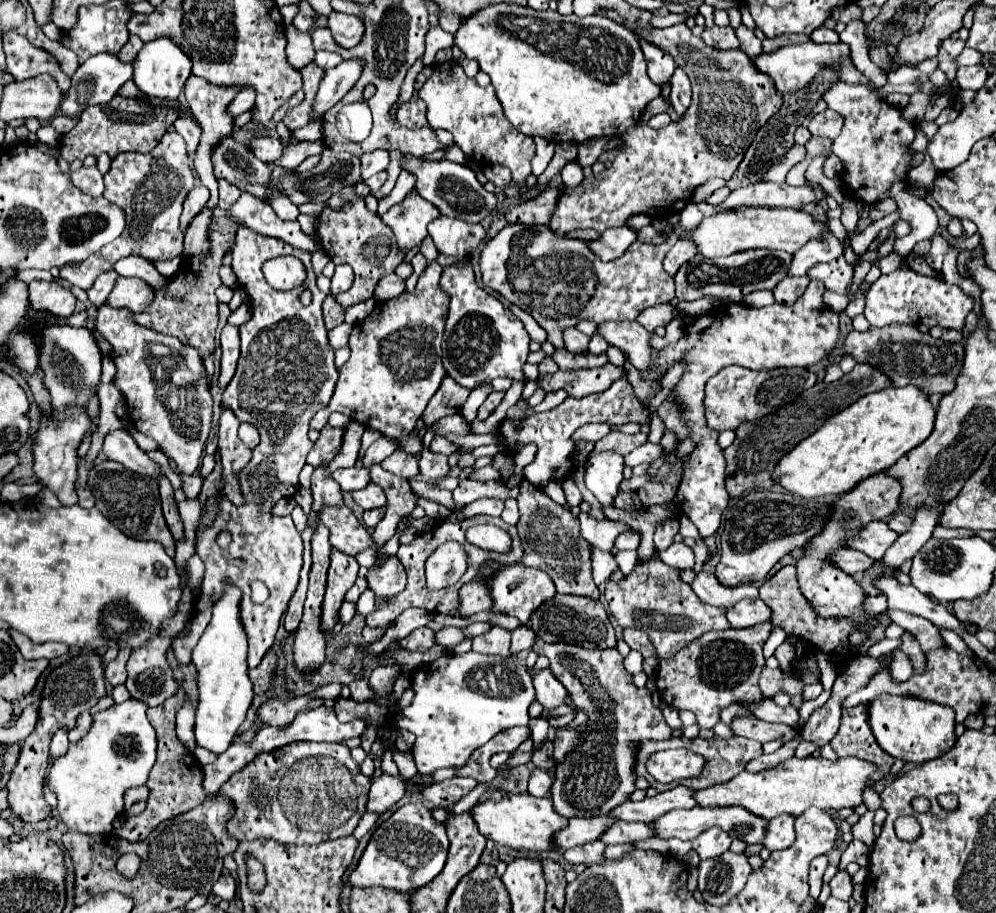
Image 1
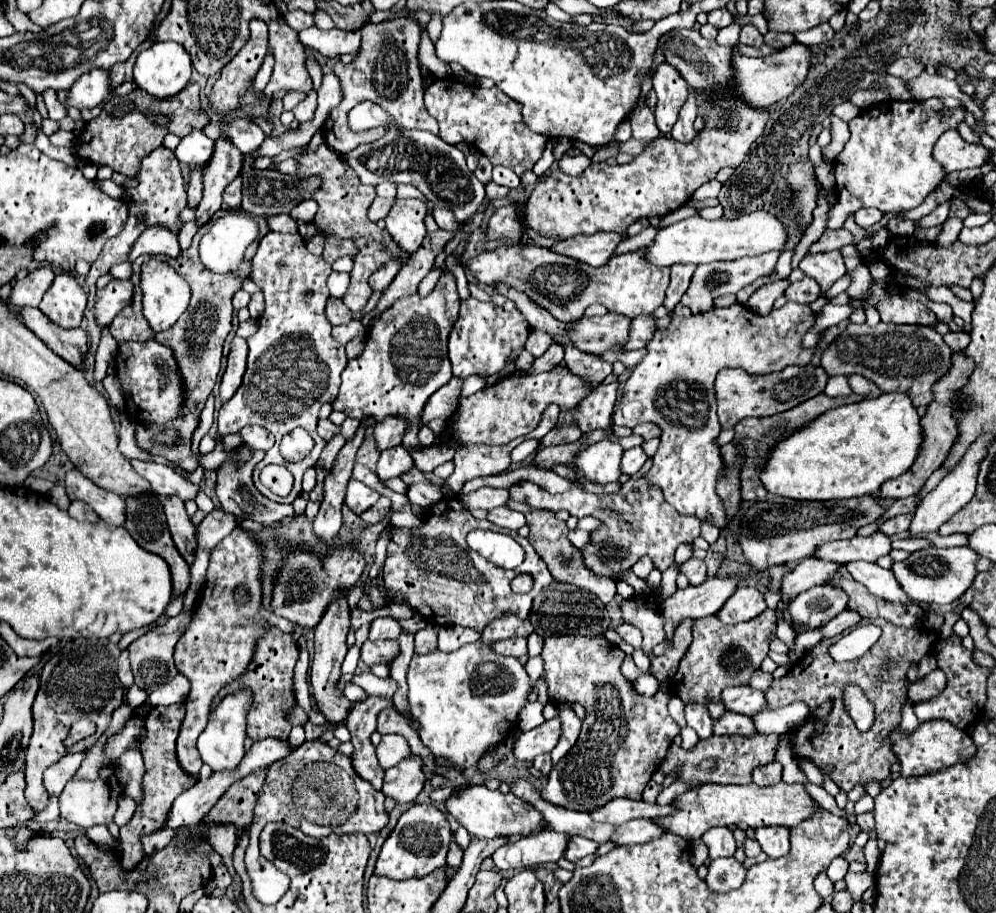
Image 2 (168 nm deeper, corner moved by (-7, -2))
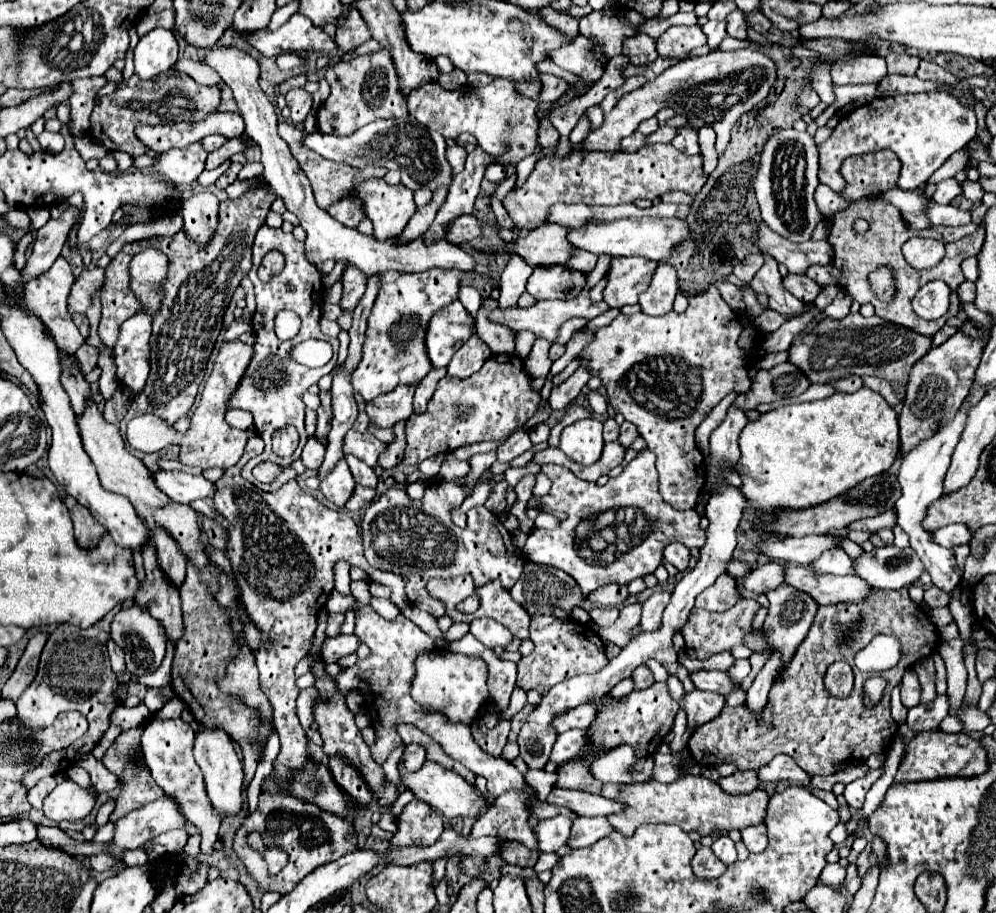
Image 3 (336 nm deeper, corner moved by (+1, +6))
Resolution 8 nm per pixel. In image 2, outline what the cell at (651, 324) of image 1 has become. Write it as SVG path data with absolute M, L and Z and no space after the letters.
M639 315L631 321L631 337L629 343L625 345L627 351L631 349L641 349L647 345L647 341L651 341L651 335L655 333L657 327L657 319L653 315Z

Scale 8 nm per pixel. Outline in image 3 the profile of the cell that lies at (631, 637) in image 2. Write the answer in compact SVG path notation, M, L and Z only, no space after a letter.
M595 607L595 609L589 611L591 621L597 623L597 625L611 625L617 619L617 615L619 615L619 611L615 607L613 609L599 609L599 607Z

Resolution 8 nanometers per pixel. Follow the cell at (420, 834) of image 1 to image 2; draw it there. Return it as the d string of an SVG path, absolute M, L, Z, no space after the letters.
M415 803L409 811L405 811L399 817L395 829L385 839L375 865L375 875L391 877L395 881L425 877L427 873L433 873L435 869L445 867L449 841L451 841L451 829L445 815L431 803L421 803L421 805Z

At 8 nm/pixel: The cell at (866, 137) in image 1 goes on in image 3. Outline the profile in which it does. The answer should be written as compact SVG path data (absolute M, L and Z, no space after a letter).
M941 91L877 99L841 117L831 137L819 145L819 179L833 191L843 191L845 181L839 175L839 165L845 157L891 149L903 163L897 187L917 189L955 151L961 151L975 137L975 129L975 113Z

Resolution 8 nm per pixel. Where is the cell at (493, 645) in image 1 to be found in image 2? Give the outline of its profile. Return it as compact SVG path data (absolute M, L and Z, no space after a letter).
M503 617L493 621L483 633L481 633L481 643L491 647L495 641L501 639L509 639L509 637L529 637L531 633L531 623L529 621L521 621L519 617Z

